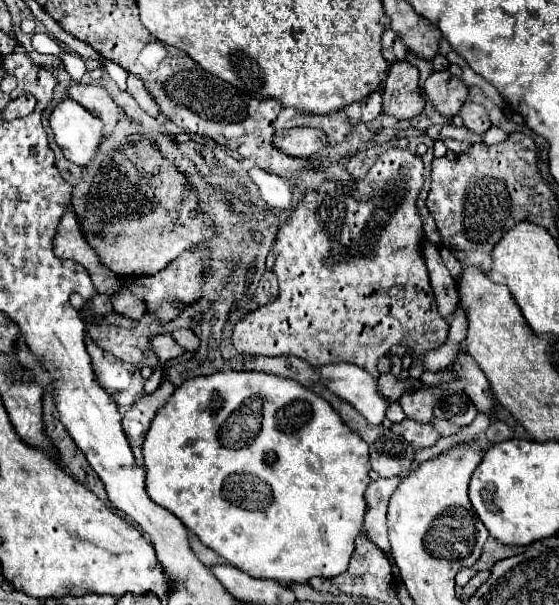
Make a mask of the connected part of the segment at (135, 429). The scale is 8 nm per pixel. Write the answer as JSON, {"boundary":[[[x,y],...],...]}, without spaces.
{"boundary":[[[164,381],[154,393],[146,395],[144,399],[140,399],[140,403],[132,405],[130,411],[122,419],[124,433],[126,433],[128,441],[130,441],[130,447],[132,447],[134,457],[136,457],[136,463],[140,467],[144,465],[144,461],[142,461],[142,443],[144,443],[144,437],[146,437],[146,431],[148,431],[156,411],[160,407],[164,407],[164,403],[172,395],[172,391],[174,391],[174,385],[170,381]]]}

